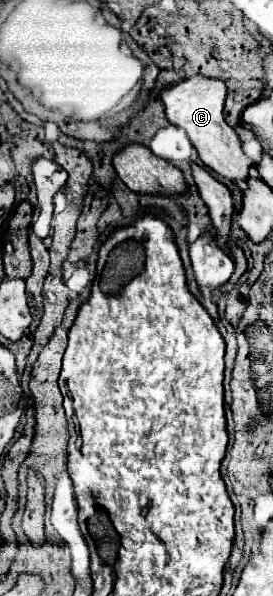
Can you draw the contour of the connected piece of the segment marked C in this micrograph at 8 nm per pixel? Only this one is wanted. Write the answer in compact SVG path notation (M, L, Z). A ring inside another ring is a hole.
M195 75L179 85L165 89L161 93L161 99L165 103L169 123L187 133L187 137L191 139L193 147L199 153L199 159L209 169L213 169L215 173L219 173L221 177L225 177L229 181L247 181L249 179L251 169L257 165L243 153L239 135L233 131L233 127L227 125L227 121L223 117L223 107L225 107L225 99L227 99L227 85L223 81Z

